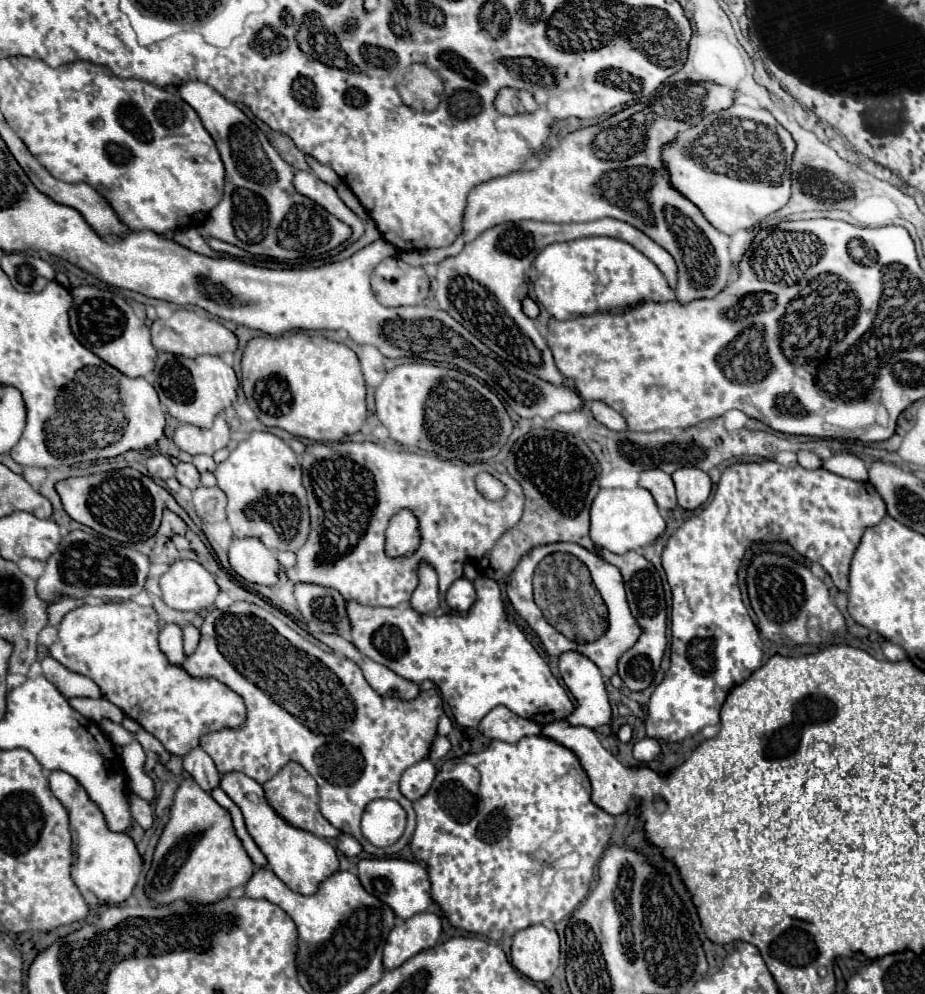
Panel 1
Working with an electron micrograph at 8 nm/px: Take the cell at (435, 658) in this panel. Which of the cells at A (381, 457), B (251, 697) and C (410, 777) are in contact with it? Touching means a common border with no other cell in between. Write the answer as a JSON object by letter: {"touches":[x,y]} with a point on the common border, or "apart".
{"A":{"touches":[373,605]},"B":{"touches":[439,694]},"C":"apart"}

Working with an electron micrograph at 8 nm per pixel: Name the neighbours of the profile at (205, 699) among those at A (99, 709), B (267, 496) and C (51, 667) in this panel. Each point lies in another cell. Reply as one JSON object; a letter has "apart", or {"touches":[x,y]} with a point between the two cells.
{"A":{"touches":[114,704]},"B":"apart","C":{"touches":[77,672]}}

